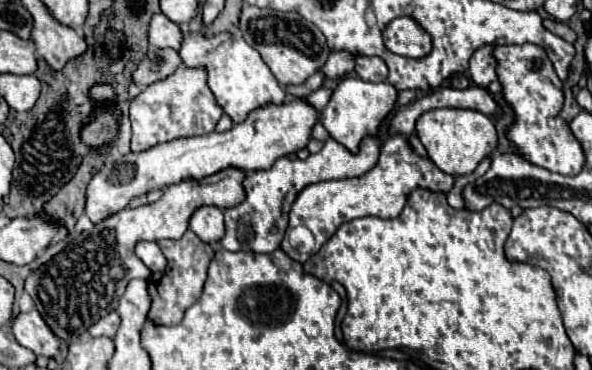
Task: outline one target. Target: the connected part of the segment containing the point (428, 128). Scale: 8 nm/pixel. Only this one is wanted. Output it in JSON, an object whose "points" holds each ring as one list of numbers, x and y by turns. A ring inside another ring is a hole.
{"points":[[471,109,427,111,417,121,417,135,429,153,429,159,449,175,469,175,477,165,497,149,497,131,493,121]]}

